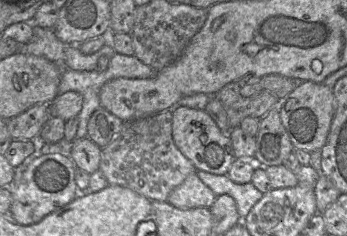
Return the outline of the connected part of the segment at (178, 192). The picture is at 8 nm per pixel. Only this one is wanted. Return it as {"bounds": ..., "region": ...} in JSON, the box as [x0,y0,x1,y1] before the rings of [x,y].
{"bounds":[167,174,216,210],"region":[[[190,174],[182,184],[169,194],[167,202],[182,210],[199,207],[209,209],[216,197],[213,191],[203,184],[196,174]]]}

